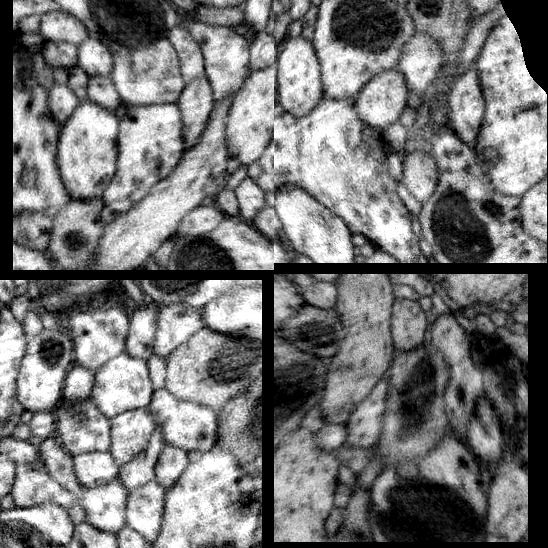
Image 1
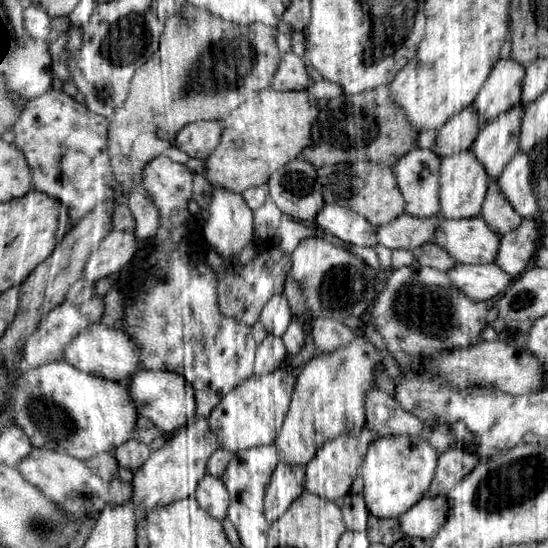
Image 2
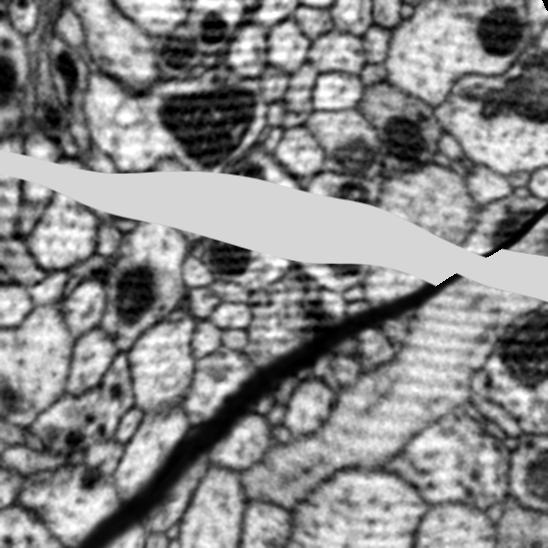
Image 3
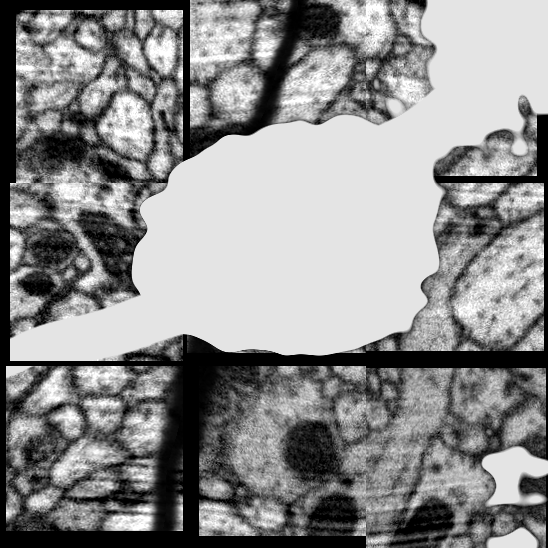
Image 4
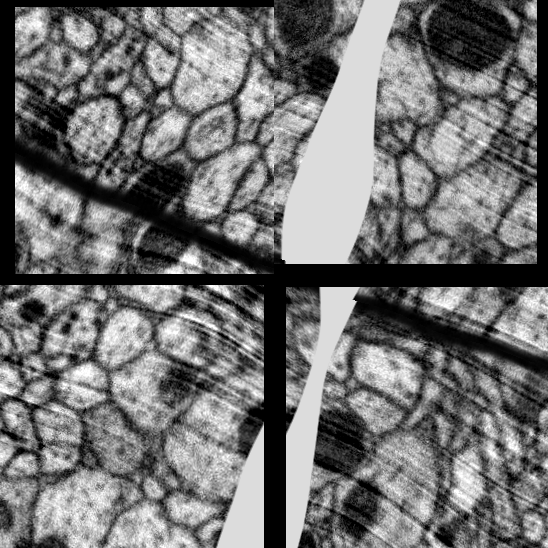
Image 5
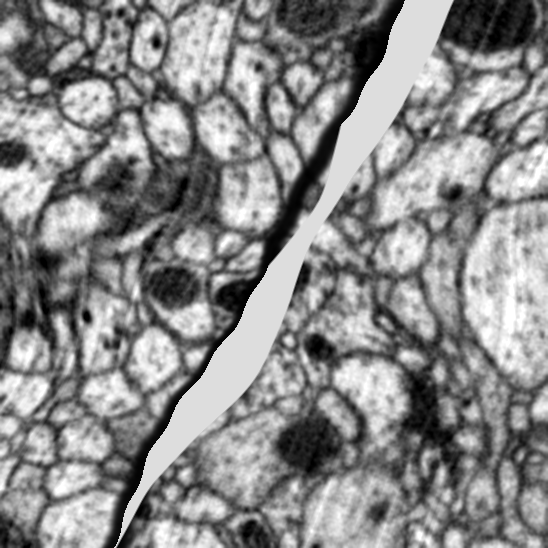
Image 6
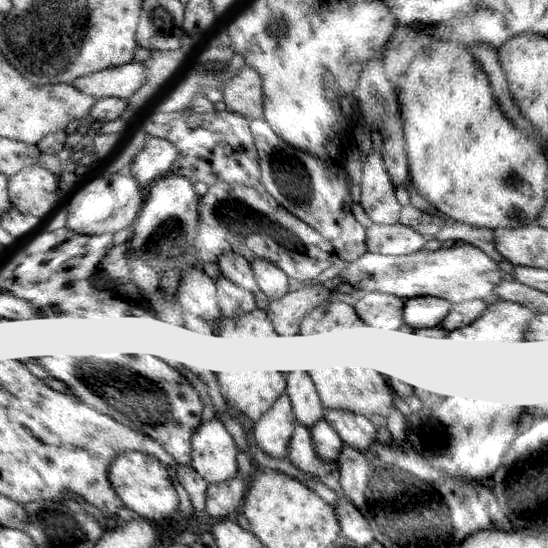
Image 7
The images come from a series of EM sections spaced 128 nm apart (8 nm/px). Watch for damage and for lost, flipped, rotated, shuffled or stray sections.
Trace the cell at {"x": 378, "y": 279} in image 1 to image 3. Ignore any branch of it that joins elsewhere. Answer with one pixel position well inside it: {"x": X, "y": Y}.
{"x": 425, "y": 211}

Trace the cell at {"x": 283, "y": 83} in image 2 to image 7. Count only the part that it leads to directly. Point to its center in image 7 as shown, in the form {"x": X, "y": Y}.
{"x": 121, "y": 80}

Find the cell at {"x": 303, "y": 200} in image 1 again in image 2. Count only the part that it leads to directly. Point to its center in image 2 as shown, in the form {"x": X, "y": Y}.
{"x": 230, "y": 223}

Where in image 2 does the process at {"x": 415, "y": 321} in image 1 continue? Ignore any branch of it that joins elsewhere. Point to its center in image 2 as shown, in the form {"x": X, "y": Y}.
{"x": 197, "y": 139}

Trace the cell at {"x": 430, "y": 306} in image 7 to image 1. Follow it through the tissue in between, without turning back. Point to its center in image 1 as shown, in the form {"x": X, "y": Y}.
{"x": 383, "y": 101}

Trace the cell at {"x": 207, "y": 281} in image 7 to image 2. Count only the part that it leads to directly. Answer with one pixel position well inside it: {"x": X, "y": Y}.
{"x": 327, "y": 335}

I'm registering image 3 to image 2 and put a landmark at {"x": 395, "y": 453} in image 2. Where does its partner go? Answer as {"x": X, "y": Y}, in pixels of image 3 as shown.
{"x": 80, "y": 238}

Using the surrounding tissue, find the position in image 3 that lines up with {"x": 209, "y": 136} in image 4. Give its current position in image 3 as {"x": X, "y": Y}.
{"x": 116, "y": 303}

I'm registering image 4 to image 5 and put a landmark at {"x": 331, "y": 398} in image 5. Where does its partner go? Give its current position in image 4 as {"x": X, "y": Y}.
{"x": 311, "y": 407}

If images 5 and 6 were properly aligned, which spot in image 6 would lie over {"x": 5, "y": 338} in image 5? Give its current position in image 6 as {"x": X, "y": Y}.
{"x": 55, "y": 338}

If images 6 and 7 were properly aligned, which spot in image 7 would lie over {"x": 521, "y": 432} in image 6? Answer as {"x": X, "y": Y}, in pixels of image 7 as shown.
{"x": 419, "y": 14}

